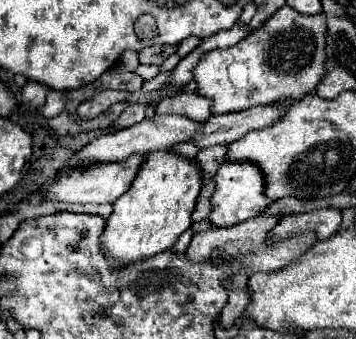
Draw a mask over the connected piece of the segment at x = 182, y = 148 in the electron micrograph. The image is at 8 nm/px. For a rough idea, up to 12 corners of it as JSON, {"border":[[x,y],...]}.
{"border":[[192,141],[172,146],[174,153],[190,159],[195,158],[200,149]]}

